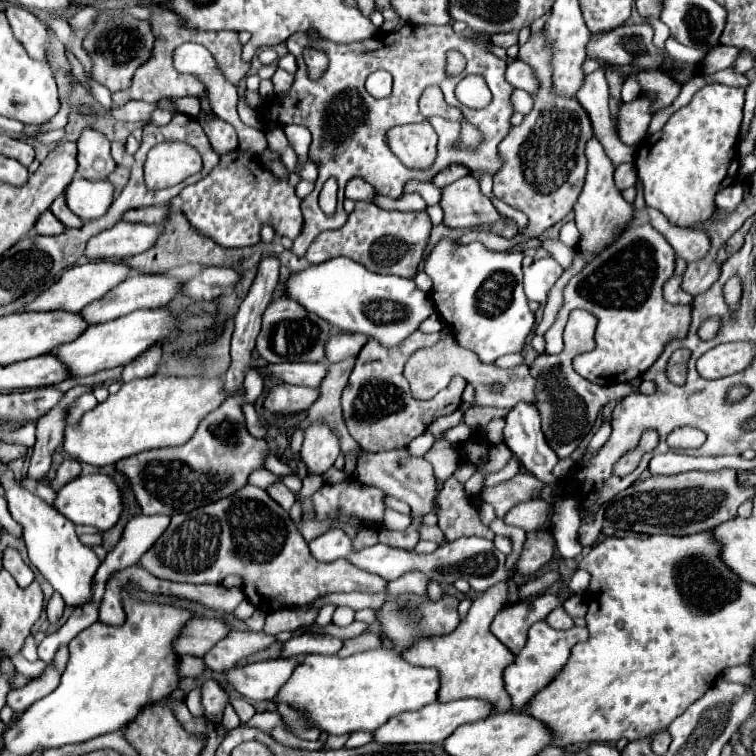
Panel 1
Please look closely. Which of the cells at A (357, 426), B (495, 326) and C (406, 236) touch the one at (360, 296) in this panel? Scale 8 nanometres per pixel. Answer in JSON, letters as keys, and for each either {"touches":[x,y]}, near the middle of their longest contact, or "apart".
{"A":{"touches":[392,348]},"B":{"touches":[433,301]},"C":{"touches":[365,266]}}

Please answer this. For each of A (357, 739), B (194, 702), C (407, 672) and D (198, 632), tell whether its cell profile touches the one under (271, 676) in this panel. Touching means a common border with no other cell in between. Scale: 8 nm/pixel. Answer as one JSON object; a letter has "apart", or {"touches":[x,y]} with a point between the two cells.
{"A":"apart","B":"apart","C":{"touches":[289,677]},"D":"apart"}

